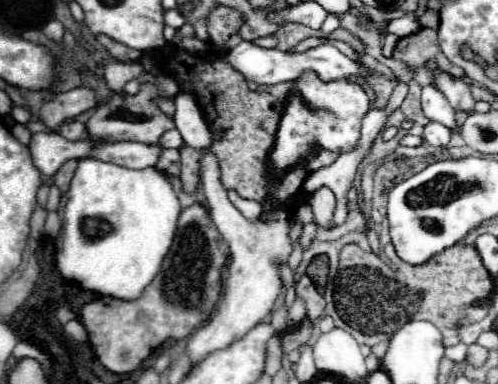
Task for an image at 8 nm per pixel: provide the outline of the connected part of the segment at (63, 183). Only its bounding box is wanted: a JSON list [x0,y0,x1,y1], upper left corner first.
[53,160,77,194]

